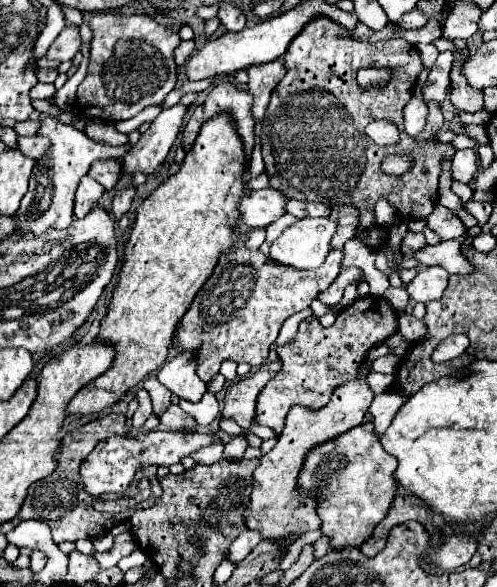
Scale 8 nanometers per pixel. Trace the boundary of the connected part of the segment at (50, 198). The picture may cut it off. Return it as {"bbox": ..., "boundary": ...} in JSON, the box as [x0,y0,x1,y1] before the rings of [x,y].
{"bbox":[16,117,130,237],"boundary":[[[44,117],[38,129],[40,135],[46,135],[52,141],[50,147],[50,155],[46,155],[46,159],[38,161],[38,167],[34,169],[34,175],[30,177],[30,189],[24,195],[20,209],[16,211],[16,231],[18,233],[32,233],[36,237],[44,235],[50,227],[54,229],[68,229],[74,221],[74,191],[78,185],[78,179],[82,179],[92,161],[98,159],[122,159],[126,155],[126,151],[130,149],[130,145],[120,145],[120,147],[110,147],[104,143],[94,143],[86,133],[74,129],[72,125],[66,125],[62,121],[58,121],[58,117]]]}

